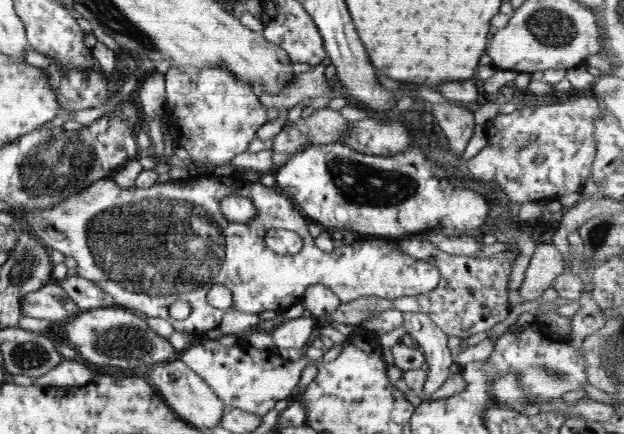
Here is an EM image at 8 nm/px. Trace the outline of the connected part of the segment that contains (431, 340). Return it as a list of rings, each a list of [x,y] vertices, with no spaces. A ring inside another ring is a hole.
[[[405,312],[403,327],[422,351],[429,364],[423,391],[430,395],[448,379],[449,368],[454,363],[448,347],[448,336],[425,313]]]

